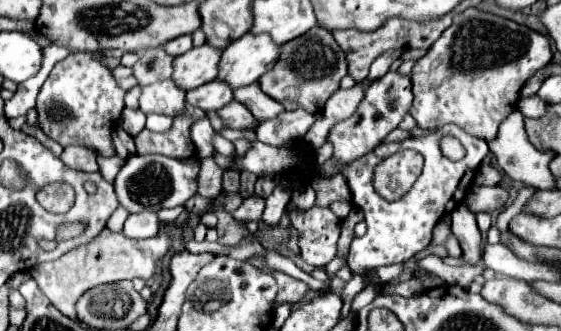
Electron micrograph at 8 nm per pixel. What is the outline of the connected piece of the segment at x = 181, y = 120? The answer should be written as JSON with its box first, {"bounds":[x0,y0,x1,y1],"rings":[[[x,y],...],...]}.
{"bounds":[135,103,205,159],"rings":[[[185,103],[185,111],[173,119],[173,127],[165,133],[151,133],[143,129],[135,137],[137,153],[159,153],[175,159],[191,159],[195,155],[195,145],[191,141],[191,125],[197,119],[203,119],[205,111]]]}

